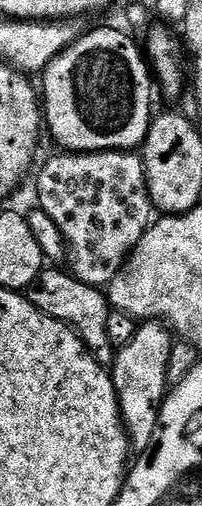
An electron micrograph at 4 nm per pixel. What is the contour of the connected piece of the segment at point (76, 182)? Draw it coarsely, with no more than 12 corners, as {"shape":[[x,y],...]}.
{"shape":[[136,151],[37,176],[72,275],[108,289],[155,219]]}

